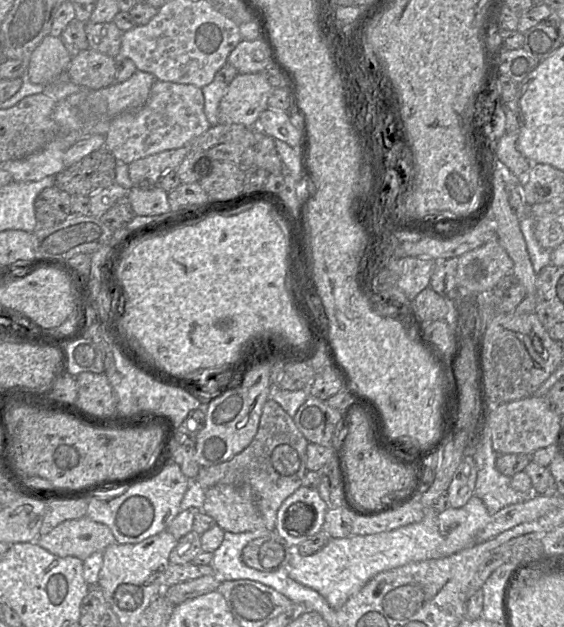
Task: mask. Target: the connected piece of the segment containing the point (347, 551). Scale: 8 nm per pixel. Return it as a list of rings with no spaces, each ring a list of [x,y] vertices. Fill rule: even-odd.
[[[433,504],[431,509],[425,509],[425,517],[419,523],[371,535],[331,538],[312,555],[301,555],[294,550],[290,562],[284,567],[288,568],[290,578],[317,591],[334,610],[338,610],[378,573],[411,562],[439,559],[442,536],[437,526],[437,515]]]

